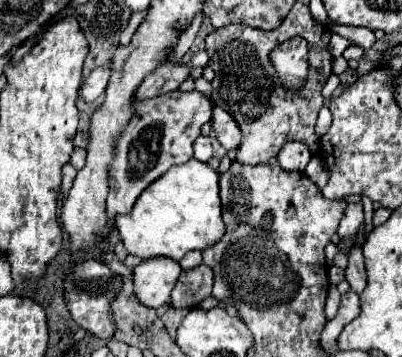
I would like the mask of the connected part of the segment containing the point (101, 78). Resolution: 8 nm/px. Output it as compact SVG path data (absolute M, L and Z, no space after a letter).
M109 64L91 70L89 78L81 84L79 98L81 98L83 102L93 102L101 92L105 92L105 86L107 86L107 82L109 82L109 74L111 74Z

